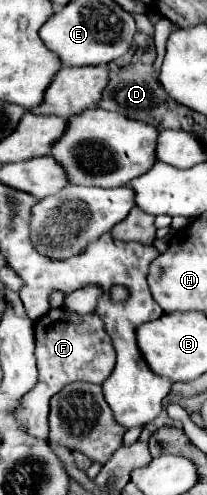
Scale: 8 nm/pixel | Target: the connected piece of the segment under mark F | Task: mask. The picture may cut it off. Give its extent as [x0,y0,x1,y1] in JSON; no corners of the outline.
[17,308,115,440]

